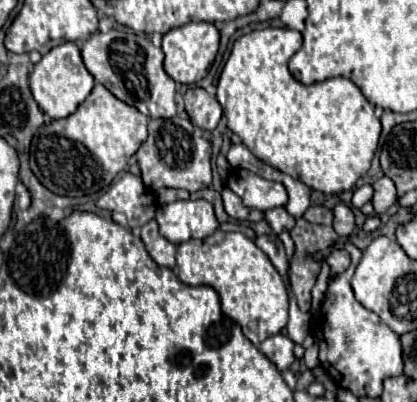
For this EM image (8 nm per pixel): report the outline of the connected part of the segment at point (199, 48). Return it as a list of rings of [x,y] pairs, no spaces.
[[[185,23],[163,35],[163,53],[165,53],[165,73],[177,83],[197,83],[207,75],[209,65],[213,63],[219,49],[219,31],[213,23]]]

